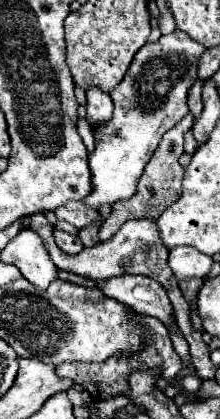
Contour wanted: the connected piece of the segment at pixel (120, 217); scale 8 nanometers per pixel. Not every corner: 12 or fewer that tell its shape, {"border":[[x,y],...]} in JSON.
{"border":[[187,114],[167,130],[137,192],[111,208],[99,230],[109,240],[127,220],[155,220],[181,196]]}

